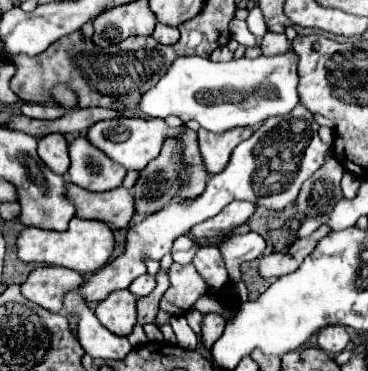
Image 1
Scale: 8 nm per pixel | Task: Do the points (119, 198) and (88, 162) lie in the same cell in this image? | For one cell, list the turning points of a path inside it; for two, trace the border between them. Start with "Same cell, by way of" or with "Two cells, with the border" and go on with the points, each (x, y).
Two cells, with the border (68, 181), (75, 183), (78, 187), (82, 187), (82, 189), (93, 192), (113, 191), (121, 186)

